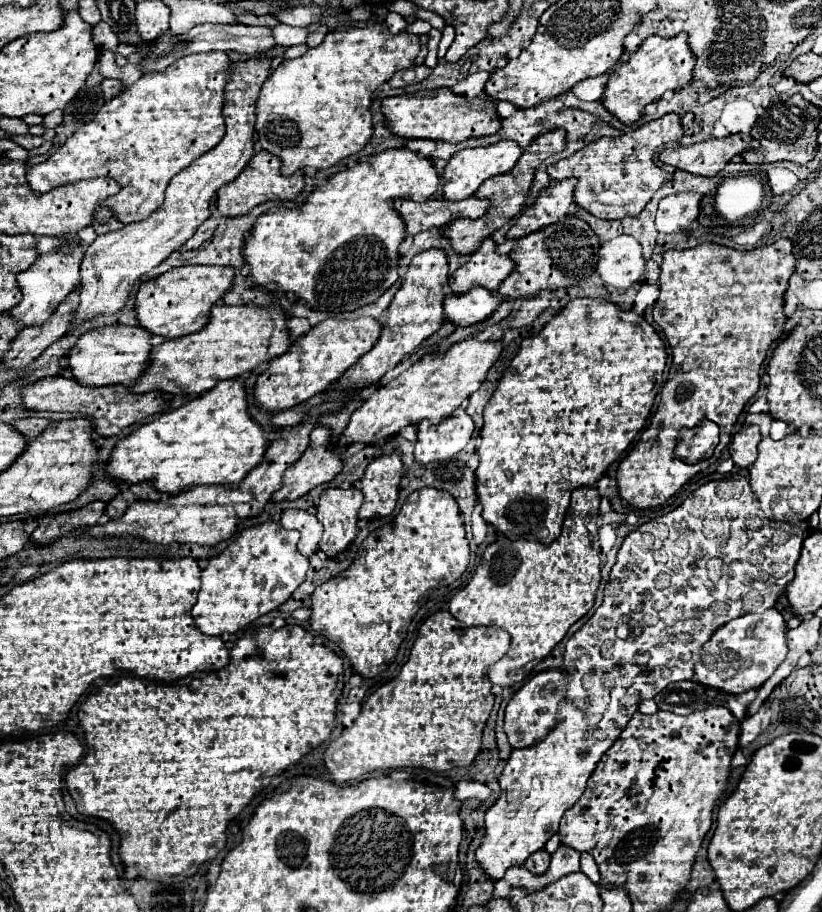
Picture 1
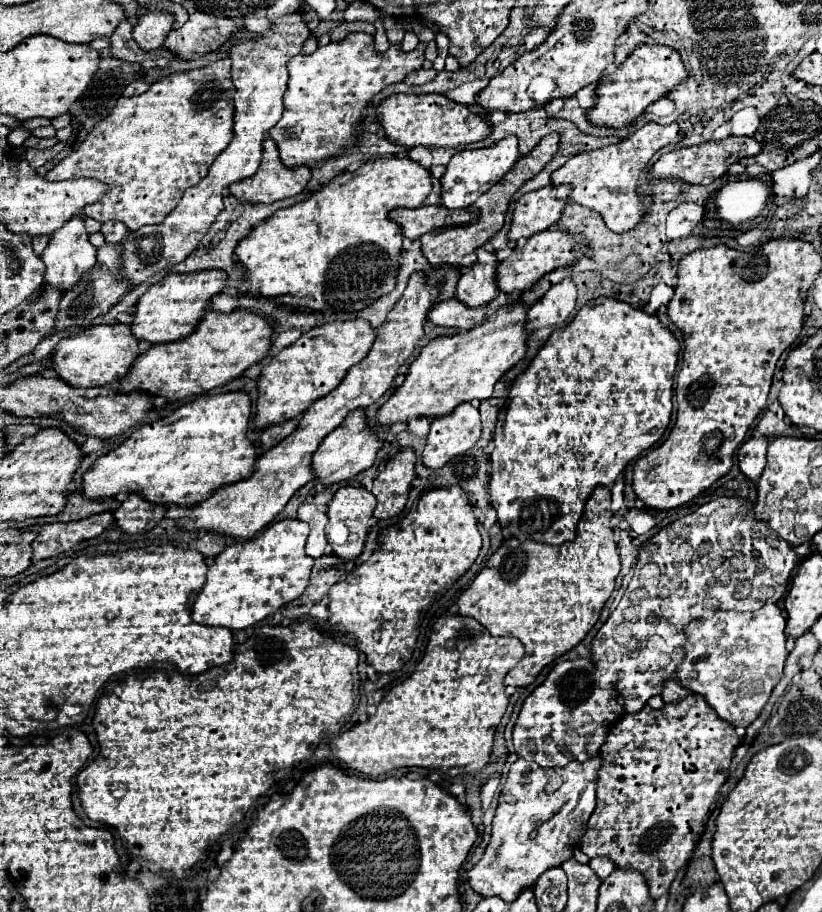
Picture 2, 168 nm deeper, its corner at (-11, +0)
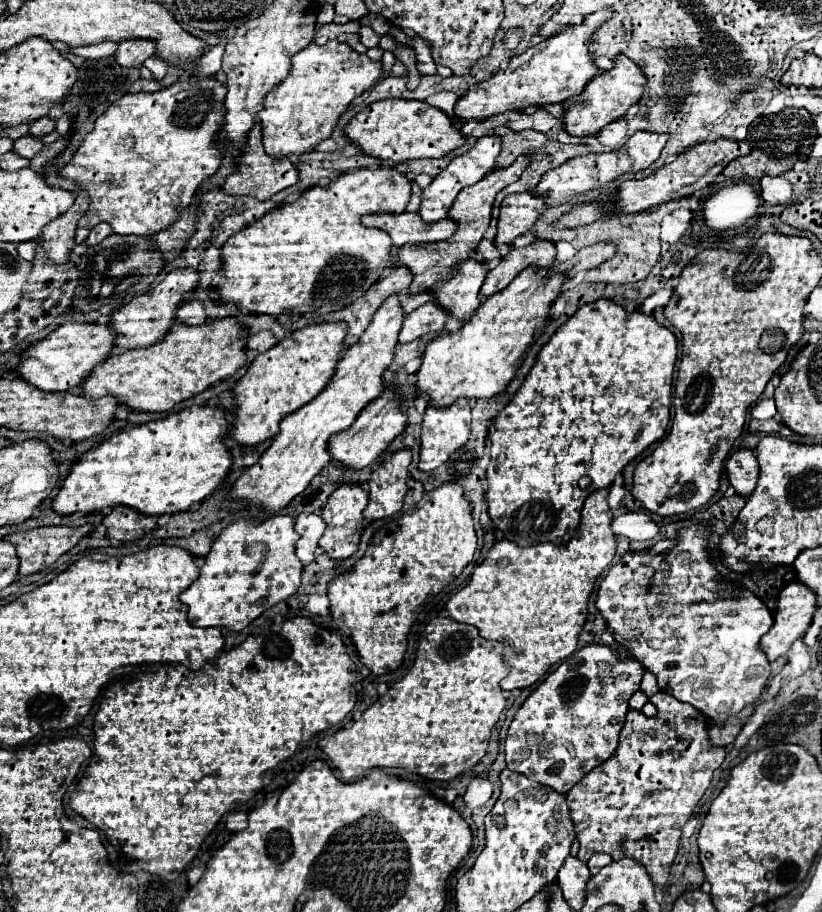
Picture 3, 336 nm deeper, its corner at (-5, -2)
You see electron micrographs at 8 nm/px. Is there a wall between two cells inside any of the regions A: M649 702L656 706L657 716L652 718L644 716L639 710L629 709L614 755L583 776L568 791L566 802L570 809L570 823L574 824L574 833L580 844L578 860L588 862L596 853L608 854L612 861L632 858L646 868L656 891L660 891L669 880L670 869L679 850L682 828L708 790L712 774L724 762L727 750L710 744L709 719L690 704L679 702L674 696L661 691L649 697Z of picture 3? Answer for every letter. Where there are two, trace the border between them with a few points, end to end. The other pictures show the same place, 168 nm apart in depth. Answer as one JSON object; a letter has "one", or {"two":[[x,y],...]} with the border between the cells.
{"A":"one"}

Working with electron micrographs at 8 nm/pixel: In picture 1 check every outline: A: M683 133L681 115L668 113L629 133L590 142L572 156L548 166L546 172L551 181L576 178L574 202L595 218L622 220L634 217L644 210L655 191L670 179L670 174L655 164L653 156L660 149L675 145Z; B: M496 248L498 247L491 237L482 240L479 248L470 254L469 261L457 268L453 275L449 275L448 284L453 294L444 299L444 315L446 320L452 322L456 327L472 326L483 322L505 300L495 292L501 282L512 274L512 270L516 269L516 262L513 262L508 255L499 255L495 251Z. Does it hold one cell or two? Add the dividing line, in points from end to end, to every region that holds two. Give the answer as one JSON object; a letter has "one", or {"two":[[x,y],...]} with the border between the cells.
{"A":"one","B":{"two":[[494,292],[484,286],[474,285],[465,293],[453,295]]}}

